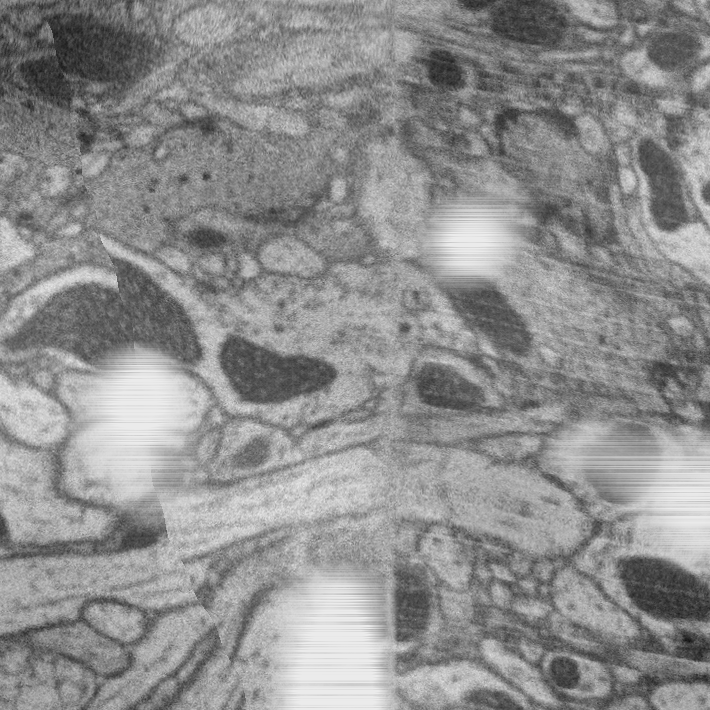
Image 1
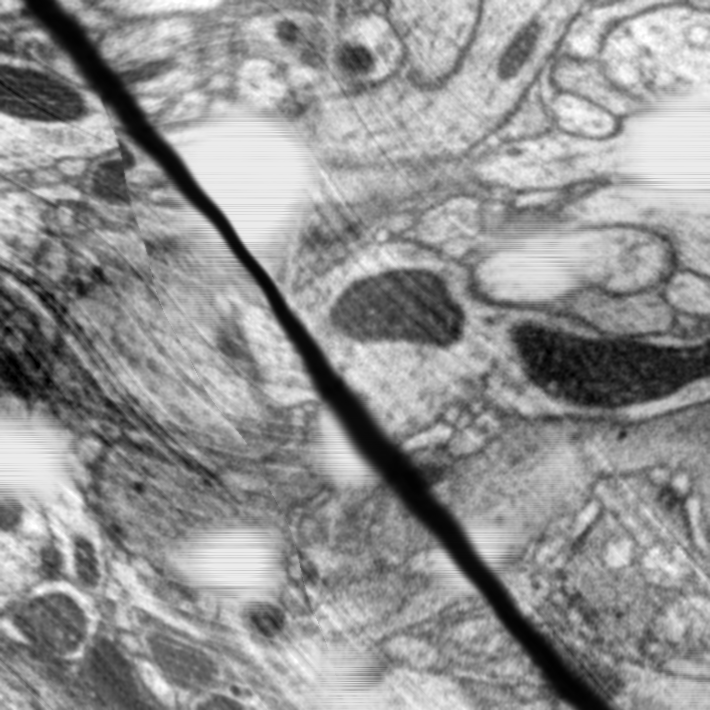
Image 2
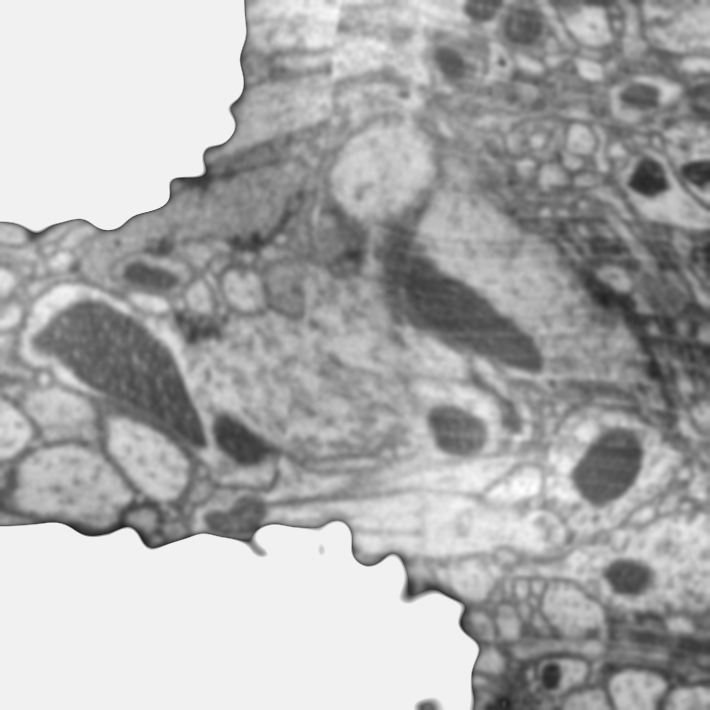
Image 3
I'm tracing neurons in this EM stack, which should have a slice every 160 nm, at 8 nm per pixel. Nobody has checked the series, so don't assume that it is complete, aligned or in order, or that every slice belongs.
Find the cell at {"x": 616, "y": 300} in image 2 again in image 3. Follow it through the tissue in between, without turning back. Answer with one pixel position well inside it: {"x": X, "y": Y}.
{"x": 58, "y": 415}

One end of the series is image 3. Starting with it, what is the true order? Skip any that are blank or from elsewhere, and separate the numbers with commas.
3, 1, 2

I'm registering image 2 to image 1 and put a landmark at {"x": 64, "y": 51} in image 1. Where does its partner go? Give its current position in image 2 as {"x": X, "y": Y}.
{"x": 585, "y": 666}

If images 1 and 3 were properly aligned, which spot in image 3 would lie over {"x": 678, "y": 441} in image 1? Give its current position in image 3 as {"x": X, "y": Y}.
{"x": 668, "y": 445}

